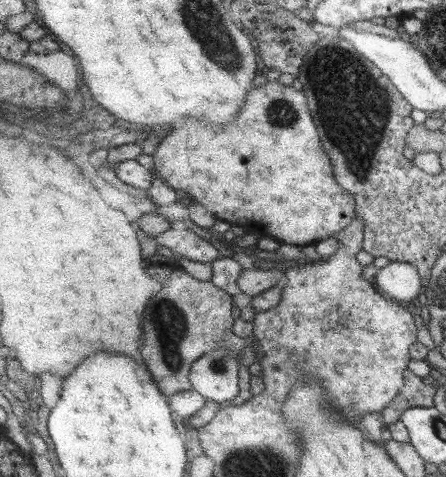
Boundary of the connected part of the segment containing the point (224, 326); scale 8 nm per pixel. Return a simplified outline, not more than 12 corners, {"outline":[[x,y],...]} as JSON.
{"outline":[[172,266],[145,309],[141,359],[165,395],[193,364],[243,351],[234,300]]}

